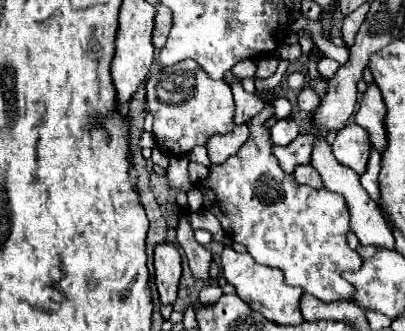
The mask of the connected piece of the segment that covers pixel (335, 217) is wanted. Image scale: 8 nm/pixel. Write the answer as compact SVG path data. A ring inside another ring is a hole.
M266 102L262 112L248 122L250 136L242 148L226 162L210 166L208 178L200 182L204 208L220 220L234 242L248 248L256 262L280 268L288 284L300 286L324 302L352 300L352 286L342 278L342 272L358 270L360 256L346 242L348 204L342 194L298 184L292 174L284 174L276 166L270 130L264 126L272 116L272 102Z

